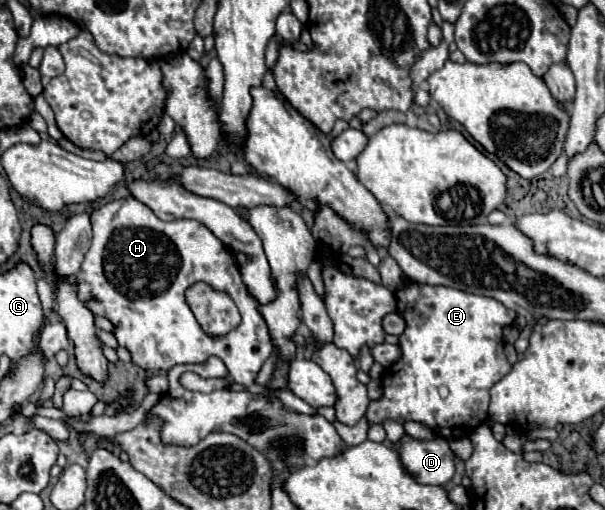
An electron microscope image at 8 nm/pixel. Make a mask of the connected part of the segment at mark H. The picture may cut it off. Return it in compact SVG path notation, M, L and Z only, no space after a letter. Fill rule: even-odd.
M133 197L111 201L91 213L93 239L85 255L81 271L75 277L75 291L81 303L85 303L95 315L103 315L113 323L113 335L117 343L131 353L131 361L145 371L167 371L179 363L199 363L207 357L221 357L229 369L229 381L251 387L263 363L275 351L267 323L259 313L259 303L243 285L239 265L233 251L225 247L203 223L195 219L161 221L143 203ZM195 281L207 281L213 289L225 291L237 303L241 313L241 325L225 337L211 339L203 333L195 315L185 301L185 289Z

